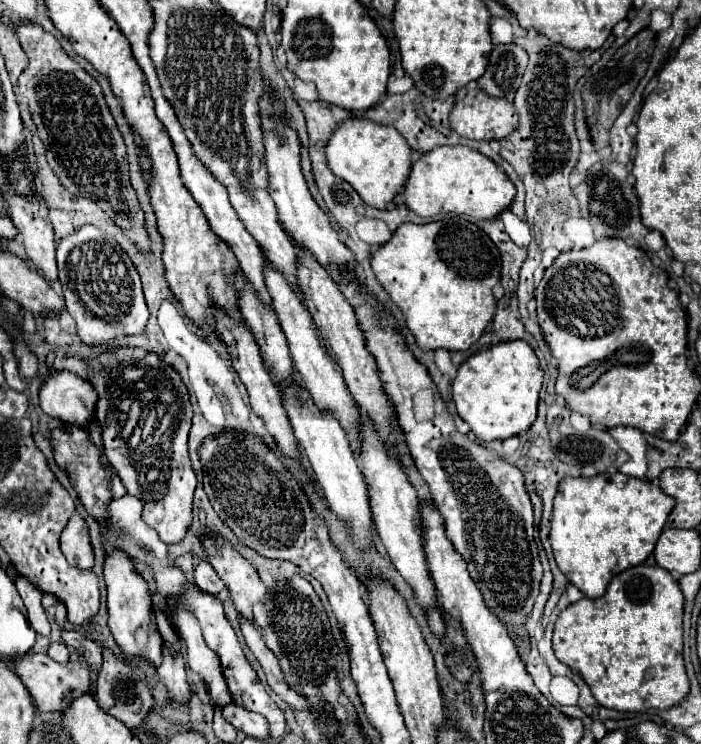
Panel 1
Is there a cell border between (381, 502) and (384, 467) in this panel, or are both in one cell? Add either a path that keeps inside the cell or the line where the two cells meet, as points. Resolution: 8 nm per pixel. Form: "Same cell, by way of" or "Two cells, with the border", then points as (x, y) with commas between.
Same cell, by way of (389, 485)

